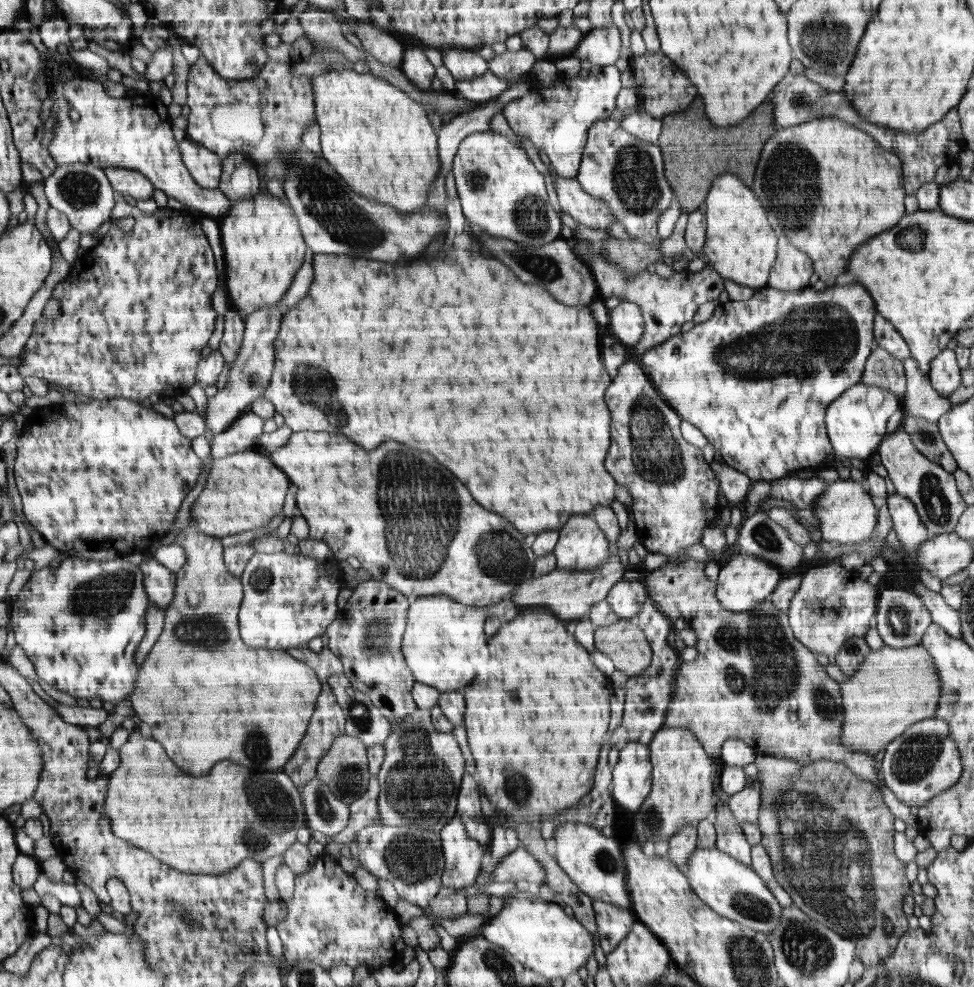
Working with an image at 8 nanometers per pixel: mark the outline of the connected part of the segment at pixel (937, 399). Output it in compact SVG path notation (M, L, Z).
M912 356L902 360L902 363L904 363L904 373L907 378L907 389L901 399L903 414L937 422L938 418L944 416L953 404L934 390L928 377L920 372L918 362Z

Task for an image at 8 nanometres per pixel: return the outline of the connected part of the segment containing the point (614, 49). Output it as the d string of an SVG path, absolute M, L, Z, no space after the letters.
M612 21L606 27L593 27L584 34L575 48L574 56L580 60L588 60L592 65L610 66L618 62L620 50L622 50L620 30Z

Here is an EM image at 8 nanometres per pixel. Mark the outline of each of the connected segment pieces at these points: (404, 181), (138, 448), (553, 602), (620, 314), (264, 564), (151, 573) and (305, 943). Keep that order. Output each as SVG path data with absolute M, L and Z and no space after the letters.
M338 65L329 66L322 74L312 76L312 89L316 100L318 128L322 132L320 141L323 158L356 194L381 204L390 204L404 214L420 211L441 172L439 140L436 140L436 132L423 105L412 100L406 92L388 84L384 78L376 77L371 72L360 74L354 69Z
M124 397L93 399L91 403L76 402L37 407L33 414L26 418L25 429L26 431L16 436L17 457L14 464L14 477L21 496L24 517L35 526L47 544L51 544L59 551L110 550L113 548L121 555L151 552L173 529L182 500L198 482L203 468L202 461L192 449L191 439L182 433L175 419L170 419L158 411L148 409Z
M610 552L610 558L596 570L576 572L576 570L556 568L540 578L532 577L522 582L508 599L514 600L516 608L522 608L522 611L537 606L544 606L544 608L548 606L548 610L560 621L574 623L589 616L592 606L607 598L612 588L622 579L625 570L620 556Z
M622 301L615 308L608 310L608 315L610 319L608 333L617 342L633 347L640 342L646 323L642 308L638 306L638 303Z
M300 552L254 553L244 572L239 634L248 647L288 651L326 632L338 614L342 571L337 557L314 559Z
M151 555L139 565L143 570L145 591L150 602L166 610L174 600L176 572L165 567Z
M323 854L309 872L295 875L292 898L285 904L287 914L276 924L284 958L291 965L312 961L326 970L338 962L346 962L352 969L360 964L374 969L376 964L400 963L406 944L394 910L386 912L378 893L364 890L337 861Z

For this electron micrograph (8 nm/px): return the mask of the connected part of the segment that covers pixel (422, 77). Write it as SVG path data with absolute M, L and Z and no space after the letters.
M422 47L407 48L400 66L409 81L420 90L432 90L432 78L435 76L434 66L428 61Z

